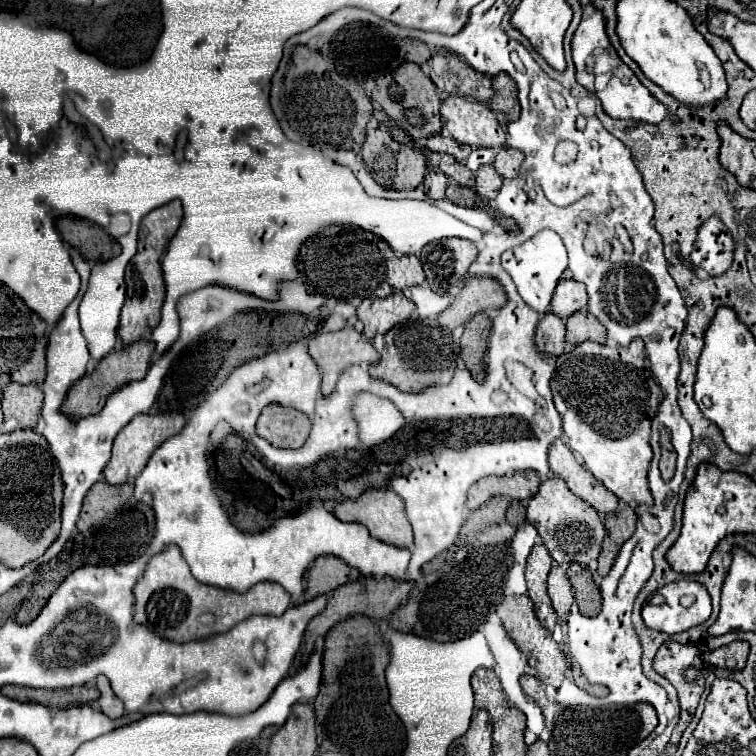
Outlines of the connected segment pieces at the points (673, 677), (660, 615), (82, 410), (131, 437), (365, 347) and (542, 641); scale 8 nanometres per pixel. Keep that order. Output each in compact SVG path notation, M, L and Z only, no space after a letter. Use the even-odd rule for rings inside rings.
M671 640L671 642L661 644L661 648L657 650L655 660L653 660L653 670L657 674L661 674L663 678L667 678L675 686L675 690L679 694L681 716L679 716L679 722L677 722L677 726L673 730L673 736L671 736L671 742L679 742L679 738L681 738L683 730L689 726L689 722L691 722L691 718L695 714L697 702L699 702L701 694L703 694L703 686L705 686L705 662L703 662L703 658L701 658L701 654L699 654L697 648L683 646L679 642Z
M681 580L675 584L667 584L659 588L657 592L665 598L665 602L661 606L645 604L641 610L643 622L651 630L673 636L673 634L679 634L679 632L685 632L689 628L703 624L711 616L711 598L705 586L701 586L699 582ZM685 594L695 596L695 602L689 608L683 608L679 604L681 596Z
M137 340L137 342L129 344L129 346L125 346L123 350L113 350L109 356L99 360L99 364L95 366L95 370L91 374L85 374L83 378L79 378L69 388L69 392L65 396L65 402L61 406L63 414L67 414L69 418L75 418L75 420L83 418L83 416L97 414L103 408L105 398L109 394L113 394L117 388L121 388L127 382L141 380L147 374L147 368L149 368L153 352L155 352L155 344L151 340Z
M159 412L159 414L139 414L135 416L115 438L113 442L113 452L111 460L107 462L103 474L105 480L111 484L123 484L123 482L133 482L133 478L145 468L149 456L171 436L179 434L185 426L185 416L183 414L169 414L169 412Z
M345 326L337 332L321 332L317 334L311 342L309 342L309 354L311 358L317 362L321 374L323 374L323 394L331 394L331 390L335 388L335 382L337 382L337 376L351 364L361 364L363 360L367 364L373 364L379 360L379 354L375 350L375 346L363 336L359 334L353 326Z
M527 594L523 596L507 596L501 606L497 608L497 616L501 618L503 622L503 628L507 630L509 638L517 644L517 648L527 656L527 662L531 668L535 668L535 676L553 686L553 688L559 688L561 682L563 682L563 676L565 676L565 670L567 670L567 662L565 662L565 656L563 652L559 650L559 644L553 640L551 632L541 626L541 622L537 620L535 616L535 610L533 610L533 602Z

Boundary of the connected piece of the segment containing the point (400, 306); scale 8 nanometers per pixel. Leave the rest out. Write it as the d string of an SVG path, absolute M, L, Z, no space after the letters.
M395 290L387 298L363 300L357 308L357 318L365 324L363 334L371 340L375 334L385 334L395 324L405 322L413 310L415 304L403 292Z

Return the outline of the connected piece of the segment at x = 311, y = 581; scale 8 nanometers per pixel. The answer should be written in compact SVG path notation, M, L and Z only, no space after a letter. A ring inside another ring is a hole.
M319 556L315 558L315 562L309 566L309 570L305 572L305 600L311 600L319 594L329 594L331 590L335 590L341 584L359 580L359 570L345 564L341 558L337 556Z

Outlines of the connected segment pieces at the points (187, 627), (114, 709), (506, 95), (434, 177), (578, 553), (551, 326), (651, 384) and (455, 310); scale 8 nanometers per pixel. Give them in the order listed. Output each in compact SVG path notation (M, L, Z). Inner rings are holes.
M167 544L159 554L149 560L143 578L133 588L133 594L133 620L171 642L193 642L213 636L217 632L227 632L231 630L231 626L247 620L251 614L281 616L291 602L291 594L277 582L259 582L251 586L251 590L247 590L245 594L223 588L211 590L211 586L201 584L191 576L189 566L183 560L177 544ZM203 612L213 612L217 616L215 626L201 626L197 622L197 616Z
M97 676L97 688L101 692L99 700L97 700L97 706L103 714L111 716L111 718L119 718L125 714L123 710L123 702L113 694L111 686L109 686L109 680L105 676Z
M497 74L493 78L495 96L489 102L489 108L497 116L497 120L505 126L519 118L519 100L517 100L517 86L509 74Z
M427 172L425 174L425 180L423 180L423 186L425 186L425 194L429 198L433 198L433 200L445 198L447 176L443 172Z
M557 476L541 482L539 492L527 504L527 520L537 528L549 554L561 566L573 564L573 562L587 564L595 560L601 552L601 542L605 538L605 526L597 510L591 510L591 506L583 502L579 496L575 496L567 488L567 484Z
M545 312L535 330L535 346L545 356L559 356L565 348L565 322Z
M635 338L629 346L621 346L621 344L609 346L589 340L577 344L571 352L565 352L563 356L557 358L557 366L551 378L551 388L553 388L555 408L563 418L563 432L567 436L567 444L583 460L587 470L625 504L651 506L653 496L649 492L647 470L653 458L653 450L649 438L651 438L651 420L659 410L659 404L663 400L663 390L649 368L643 340Z
M473 276L465 282L461 294L449 304L449 308L437 316L437 322L441 328L457 328L459 324L471 320L477 312L501 308L505 298L503 286L493 278Z

